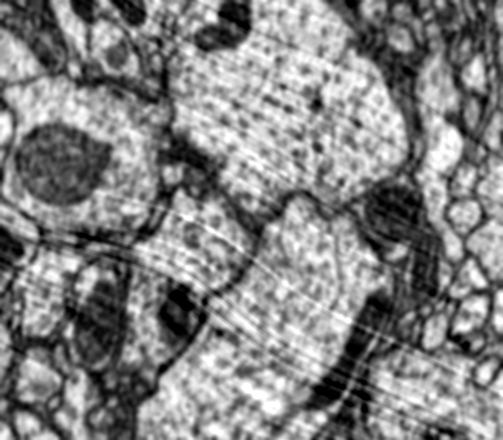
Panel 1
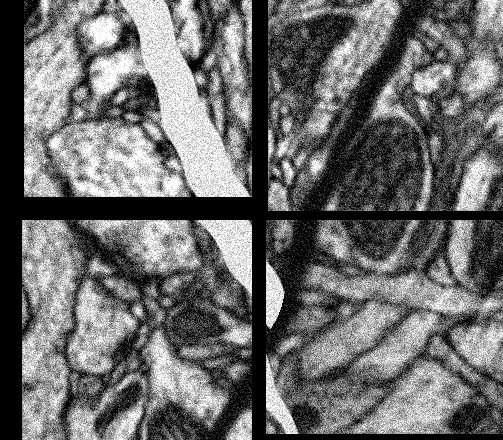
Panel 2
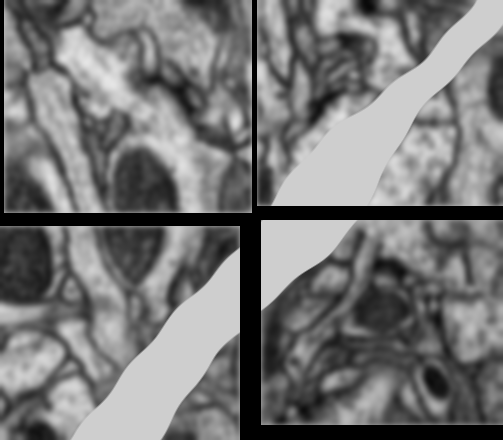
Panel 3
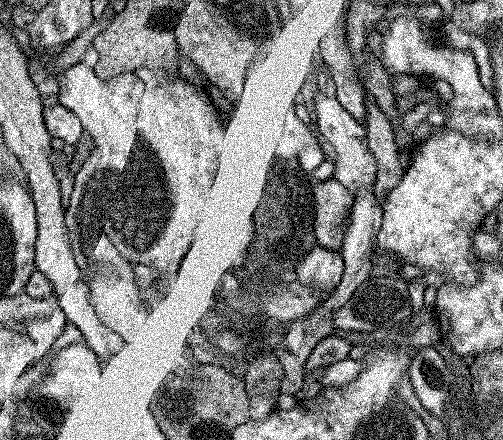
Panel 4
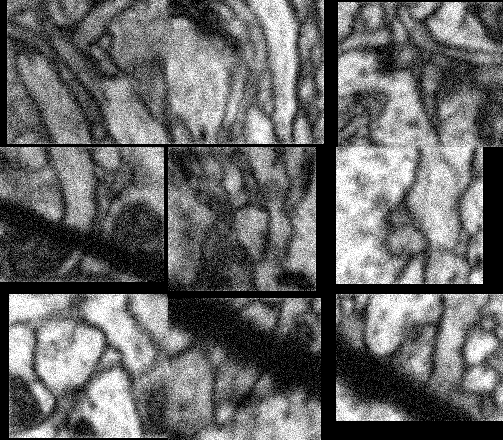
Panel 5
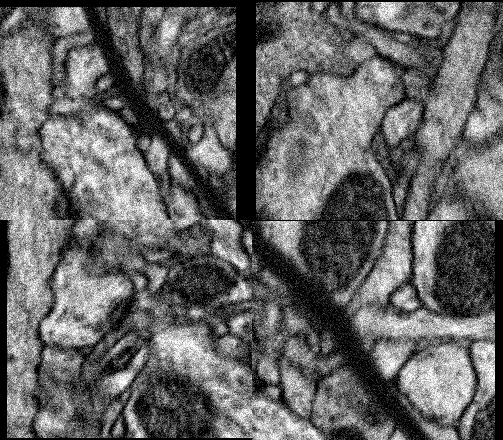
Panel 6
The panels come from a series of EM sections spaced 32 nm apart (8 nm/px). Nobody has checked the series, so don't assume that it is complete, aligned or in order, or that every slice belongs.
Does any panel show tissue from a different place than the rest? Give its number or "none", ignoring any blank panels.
1

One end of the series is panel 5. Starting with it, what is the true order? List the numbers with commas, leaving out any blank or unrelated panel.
5, 3, 4, 6, 2

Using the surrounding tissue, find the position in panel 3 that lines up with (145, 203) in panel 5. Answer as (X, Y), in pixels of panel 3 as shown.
(146, 152)

